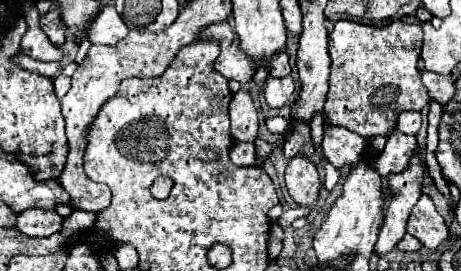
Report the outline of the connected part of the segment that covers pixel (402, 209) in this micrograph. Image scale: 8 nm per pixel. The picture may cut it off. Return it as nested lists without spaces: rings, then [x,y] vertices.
[[[416,148],[416,152],[412,154],[406,170],[388,176],[388,190],[392,196],[388,200],[386,220],[374,248],[378,254],[390,252],[406,234],[406,220],[410,216],[412,206],[422,194],[422,176],[424,162],[420,156],[420,148]]]

